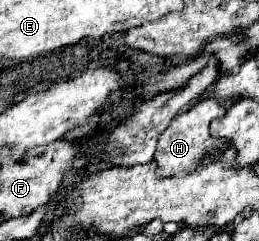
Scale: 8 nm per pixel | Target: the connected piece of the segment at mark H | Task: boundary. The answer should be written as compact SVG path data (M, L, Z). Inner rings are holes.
M201 99L191 109L179 113L177 117L173 117L173 121L165 129L165 133L159 137L157 151L155 151L155 161L157 161L159 169L161 169L161 175L169 177L169 175L189 173L189 171L193 171L193 169L197 169L201 165L201 161L207 157L207 153L211 149L223 151L229 145L229 141L221 141L221 139L213 137L211 129L209 129L211 123L217 117L223 117L223 115L225 115L225 107L219 101Z

